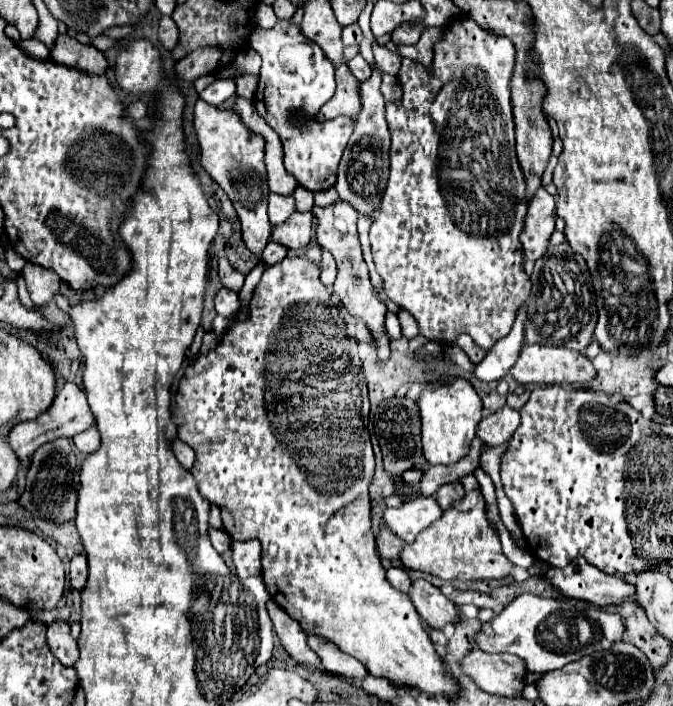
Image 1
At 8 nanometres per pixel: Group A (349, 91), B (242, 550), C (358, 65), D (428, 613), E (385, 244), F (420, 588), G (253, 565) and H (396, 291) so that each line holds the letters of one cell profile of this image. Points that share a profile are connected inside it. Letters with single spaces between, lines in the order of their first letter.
A
B G
C
D F
E H

